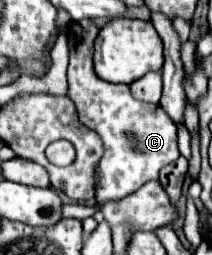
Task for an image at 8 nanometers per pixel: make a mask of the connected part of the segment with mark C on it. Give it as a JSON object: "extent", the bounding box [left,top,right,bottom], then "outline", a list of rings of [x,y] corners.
{"extent":[67,20,179,200],"outline":[[[91,20],[73,22],[67,30],[69,40],[69,92],[67,96],[73,100],[79,122],[89,130],[95,130],[103,140],[103,156],[95,170],[95,198],[103,200],[119,200],[125,194],[135,192],[145,184],[145,178],[157,180],[159,170],[179,158],[177,150],[177,126],[173,120],[161,110],[159,104],[149,104],[133,98],[129,86],[109,84],[95,74],[93,68],[93,42],[99,34],[99,28]]]}

